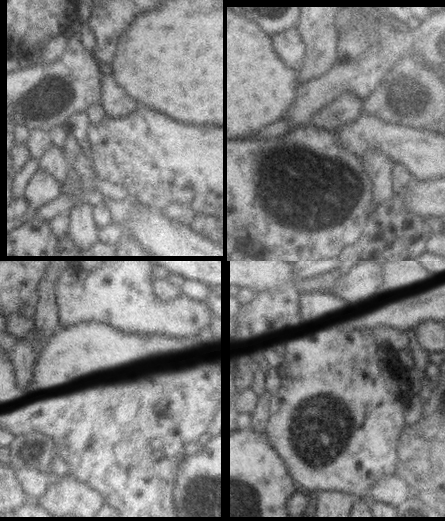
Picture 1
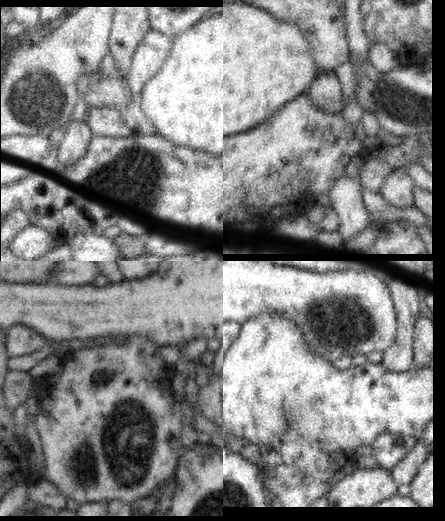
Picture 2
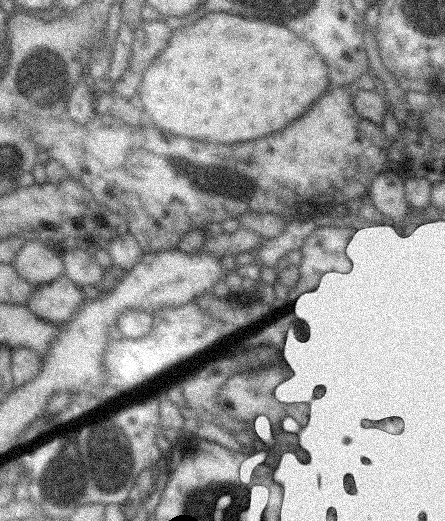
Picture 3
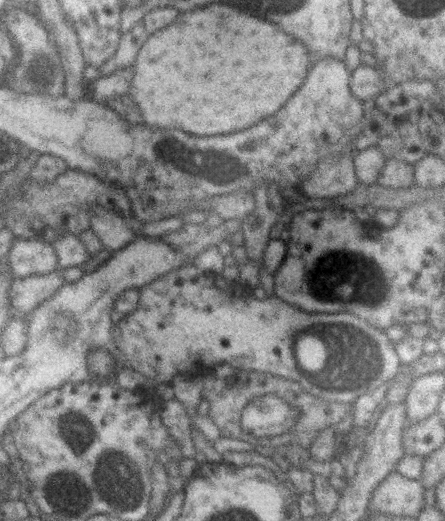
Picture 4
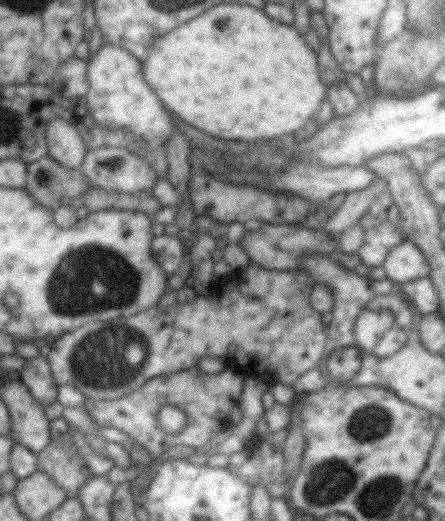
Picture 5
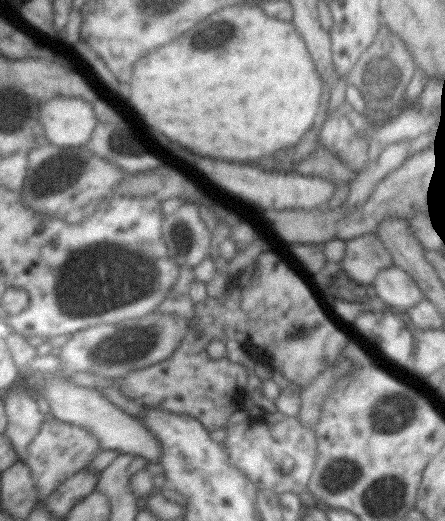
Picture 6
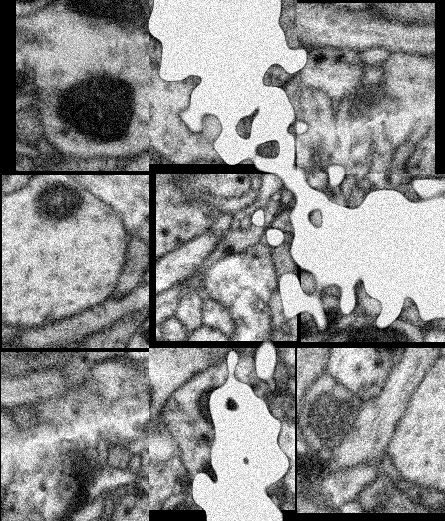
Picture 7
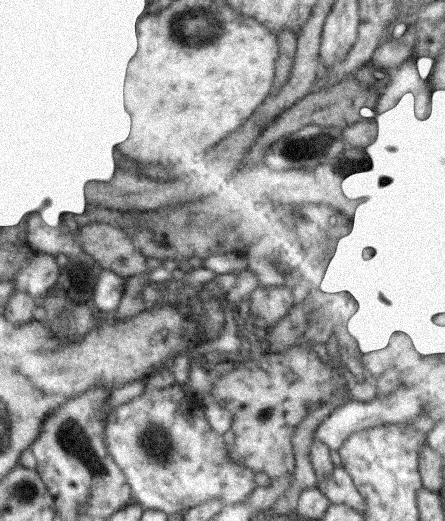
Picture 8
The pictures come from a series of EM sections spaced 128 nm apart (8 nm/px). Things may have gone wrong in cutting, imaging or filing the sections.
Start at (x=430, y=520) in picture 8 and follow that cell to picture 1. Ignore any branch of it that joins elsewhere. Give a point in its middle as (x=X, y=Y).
(x=68, y=497)

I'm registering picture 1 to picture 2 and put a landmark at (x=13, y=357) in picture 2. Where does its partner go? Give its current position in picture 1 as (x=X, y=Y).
(x=436, y=350)

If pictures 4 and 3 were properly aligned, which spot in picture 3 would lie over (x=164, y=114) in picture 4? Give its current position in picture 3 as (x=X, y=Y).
(x=165, y=125)

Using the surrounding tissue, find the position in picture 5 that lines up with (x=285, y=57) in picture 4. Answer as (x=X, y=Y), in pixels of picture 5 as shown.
(x=159, y=57)

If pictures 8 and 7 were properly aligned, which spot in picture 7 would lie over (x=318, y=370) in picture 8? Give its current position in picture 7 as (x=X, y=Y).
(x=295, y=13)

